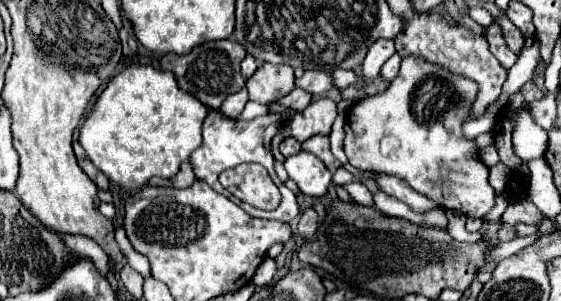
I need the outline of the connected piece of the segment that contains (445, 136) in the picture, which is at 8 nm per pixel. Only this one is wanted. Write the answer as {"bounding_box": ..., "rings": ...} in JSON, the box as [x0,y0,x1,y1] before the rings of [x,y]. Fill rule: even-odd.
{"bounding_box":[341,55,495,217],"rings":[[[419,55],[403,59],[391,87],[381,75],[373,81],[365,81],[359,73],[357,81],[341,91],[343,99],[353,103],[363,99],[359,105],[353,105],[347,115],[345,155],[357,169],[385,171],[401,177],[421,195],[435,199],[443,209],[455,209],[467,217],[483,217],[495,205],[495,189],[487,181],[489,169],[477,157],[477,143],[467,139],[461,127],[471,119],[475,83],[451,75],[451,71],[447,71],[447,75],[443,67],[435,67],[433,63],[419,59]],[[413,109],[419,117],[421,113],[427,113],[437,115],[437,119],[417,119],[417,123],[413,123]]]}

